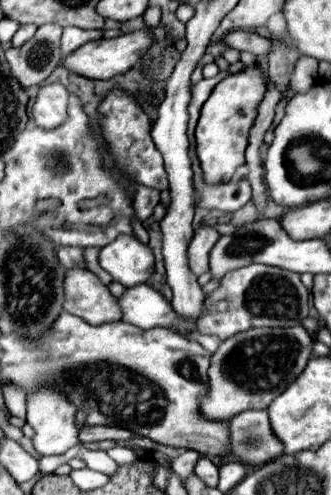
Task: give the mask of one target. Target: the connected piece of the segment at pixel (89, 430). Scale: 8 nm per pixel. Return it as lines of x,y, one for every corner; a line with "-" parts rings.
83,426
79,440
85,442
101,442
101,440
115,440
115,442
125,442
133,438
133,434
125,428
119,426

